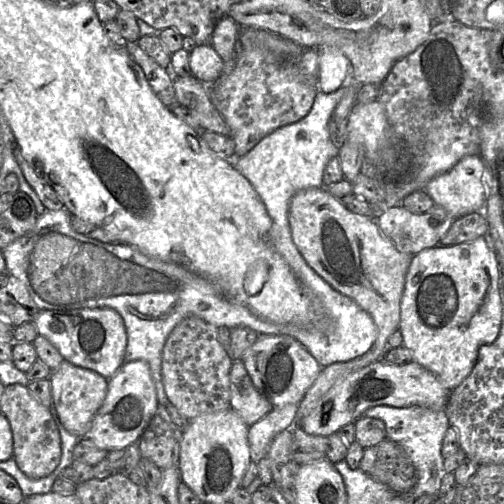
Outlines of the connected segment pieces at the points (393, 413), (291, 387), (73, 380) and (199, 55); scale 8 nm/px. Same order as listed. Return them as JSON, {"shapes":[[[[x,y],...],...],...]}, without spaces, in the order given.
{"shapes":[[[[379,405],[368,408],[364,417],[382,420],[386,428],[386,437],[400,444],[412,461],[417,474],[417,482],[410,493],[400,495],[416,499],[423,494],[439,494],[444,477],[444,459],[441,453],[444,434],[450,426],[445,410],[433,410],[423,406],[392,407]]],[[[259,335],[242,360],[254,386],[273,408],[298,404],[322,370],[310,352],[289,335]]],[[[65,360],[52,371],[49,378],[52,383],[53,404],[61,424],[71,434],[86,438],[93,419],[106,398],[109,379]]],[[[211,44],[197,45],[190,53],[191,75],[199,81],[210,84],[225,70],[225,62]]]]}

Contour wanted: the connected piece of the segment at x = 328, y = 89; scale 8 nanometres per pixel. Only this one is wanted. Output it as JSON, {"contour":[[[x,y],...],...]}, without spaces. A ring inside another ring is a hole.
{"contour":[[[322,47],[318,52],[318,88],[321,92],[332,93],[347,79],[351,71],[351,62],[336,47]]]}

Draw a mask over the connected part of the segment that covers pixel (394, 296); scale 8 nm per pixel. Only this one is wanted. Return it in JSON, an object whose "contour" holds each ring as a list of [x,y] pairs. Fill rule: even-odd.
{"contour":[[[325,187],[310,188],[298,192],[292,198],[289,224],[292,239],[308,265],[335,290],[352,299],[371,316],[378,328],[376,346],[383,348],[389,337],[399,328],[401,299],[413,255],[399,252],[381,233],[377,224],[379,211],[373,208],[375,217],[359,216],[353,214]]]}

